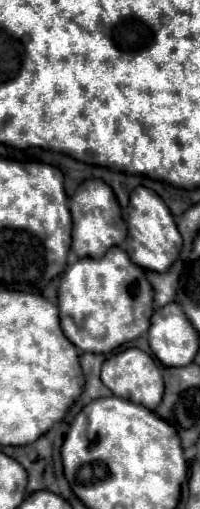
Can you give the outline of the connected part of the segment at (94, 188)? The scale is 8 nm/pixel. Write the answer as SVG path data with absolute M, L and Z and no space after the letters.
M88 179L84 181L76 193L69 198L69 209L72 213L72 251L78 257L102 257L110 247L120 245L126 237L126 219L122 215L122 207L102 179Z

